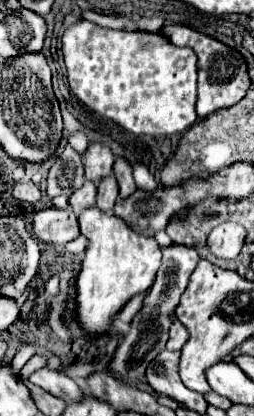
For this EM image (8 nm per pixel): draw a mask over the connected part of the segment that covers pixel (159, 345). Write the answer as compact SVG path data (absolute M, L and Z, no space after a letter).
M172 245L172 247L166 247L162 249L162 265L158 269L158 275L156 275L156 281L154 285L150 287L150 293L144 301L144 307L142 311L134 317L132 321L132 329L130 333L122 339L122 345L118 347L112 363L110 363L110 369L116 377L128 381L130 385L136 385L138 379L142 381L144 379L144 371L148 367L148 363L160 353L166 349L166 341L168 341L168 329L170 329L170 321L168 321L168 313L174 311L174 307L178 305L180 301L180 295L182 291L186 289L188 285L188 277L190 273L194 271L196 263L200 261L198 253L194 247L188 247L188 245Z

